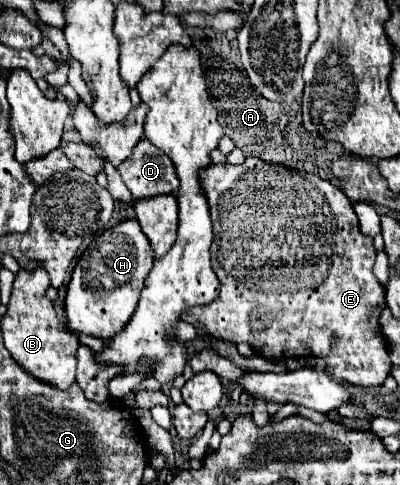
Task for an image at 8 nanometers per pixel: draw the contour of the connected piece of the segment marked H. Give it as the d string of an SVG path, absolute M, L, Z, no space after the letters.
M125 220L93 240L81 254L67 284L65 326L69 326L69 332L103 340L109 340L121 332L121 328L125 328L129 322L129 316L135 312L151 266L153 250L137 220Z

